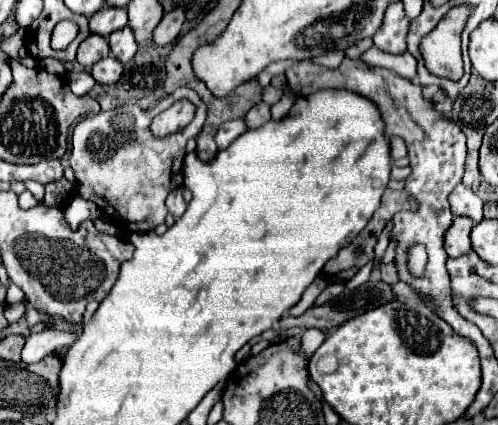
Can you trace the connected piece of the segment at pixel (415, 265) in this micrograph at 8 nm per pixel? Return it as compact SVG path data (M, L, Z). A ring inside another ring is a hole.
M414 245L408 251L408 261L410 261L410 269L414 275L424 275L424 267L426 267L426 251L422 245Z

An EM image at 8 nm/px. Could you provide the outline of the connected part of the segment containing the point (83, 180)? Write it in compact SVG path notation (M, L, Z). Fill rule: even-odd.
M188 87L176 89L154 109L122 105L82 119L72 131L70 155L70 165L78 179L78 195L94 201L112 219L112 223L124 231L152 231L156 225L164 223L168 215L164 199L172 189L182 185L182 159L186 153L186 141L200 133L204 121L206 105L200 99L200 95ZM184 97L192 103L202 103L198 105L192 123L186 129L172 133L168 137L154 137L150 131L152 119L164 109L168 109L174 101L180 101ZM126 119L132 119L132 125L126 125Z

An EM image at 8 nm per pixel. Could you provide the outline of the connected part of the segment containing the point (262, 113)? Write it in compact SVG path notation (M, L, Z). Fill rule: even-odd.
M258 103L254 105L248 113L246 113L246 123L250 129L256 129L260 125L264 125L270 119L270 105L268 103Z

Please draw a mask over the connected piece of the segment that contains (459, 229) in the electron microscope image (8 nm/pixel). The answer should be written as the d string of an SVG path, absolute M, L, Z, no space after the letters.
M454 217L454 223L446 231L444 249L450 257L460 257L472 249L470 245L470 229L474 221L468 217Z

